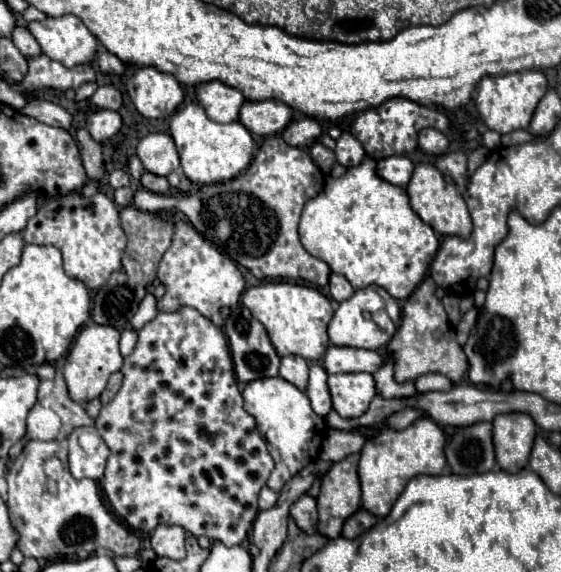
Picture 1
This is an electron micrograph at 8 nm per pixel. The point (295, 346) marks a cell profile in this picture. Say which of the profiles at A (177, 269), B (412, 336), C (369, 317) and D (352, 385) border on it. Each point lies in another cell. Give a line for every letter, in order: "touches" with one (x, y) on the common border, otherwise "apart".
A: touches (242, 295)
B: apart
C: touches (327, 325)
D: apart

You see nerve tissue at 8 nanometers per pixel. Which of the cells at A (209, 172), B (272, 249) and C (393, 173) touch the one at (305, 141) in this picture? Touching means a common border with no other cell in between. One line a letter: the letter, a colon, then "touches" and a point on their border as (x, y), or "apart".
A: apart
B: touches (292, 145)
C: apart

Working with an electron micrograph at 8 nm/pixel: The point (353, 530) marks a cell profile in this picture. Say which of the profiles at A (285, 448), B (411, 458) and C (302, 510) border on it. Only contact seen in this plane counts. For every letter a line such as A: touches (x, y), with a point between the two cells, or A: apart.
A: apart
B: touches (369, 512)
C: apart

